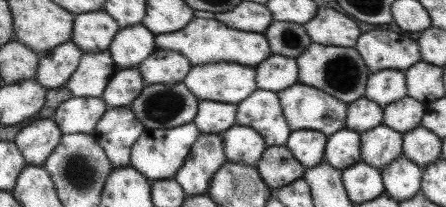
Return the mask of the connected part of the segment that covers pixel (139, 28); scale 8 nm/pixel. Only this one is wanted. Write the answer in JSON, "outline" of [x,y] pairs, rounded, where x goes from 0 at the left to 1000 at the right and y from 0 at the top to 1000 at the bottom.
{"outline":[[[316,111],[265,135],[240,237],[260,333],[309,324],[348,232],[345,174]]]}

